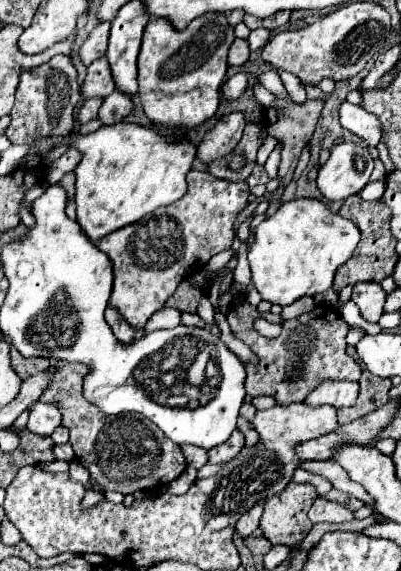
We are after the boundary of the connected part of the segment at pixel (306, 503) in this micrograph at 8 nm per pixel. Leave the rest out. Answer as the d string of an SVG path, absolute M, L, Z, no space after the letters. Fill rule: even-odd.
M291 482L281 494L269 498L261 516L263 536L273 546L285 544L289 548L297 548L313 526L307 518L307 512L315 498L317 492L311 484L295 482Z

